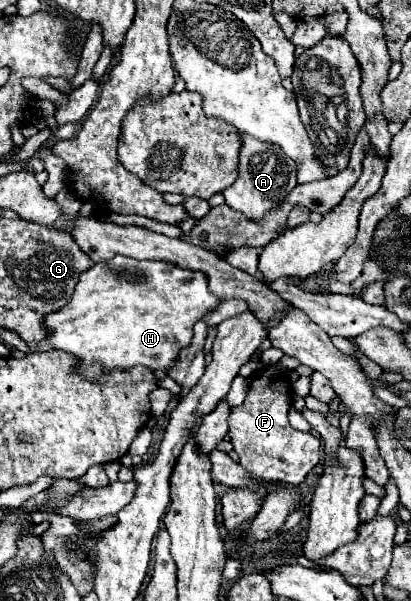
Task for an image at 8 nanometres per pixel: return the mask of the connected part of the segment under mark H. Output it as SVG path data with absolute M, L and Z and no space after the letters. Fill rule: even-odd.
M119 254L113 260L95 264L83 272L79 286L75 288L75 296L67 302L67 306L55 314L47 314L47 340L53 344L53 348L79 356L81 368L75 368L75 372L81 372L85 378L103 378L115 368L131 368L137 364L151 370L165 370L177 360L179 352L191 344L195 322L199 322L219 304L221 300L209 292L207 276L203 272L193 272L173 262L133 260Z

